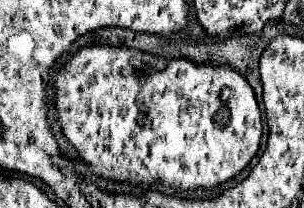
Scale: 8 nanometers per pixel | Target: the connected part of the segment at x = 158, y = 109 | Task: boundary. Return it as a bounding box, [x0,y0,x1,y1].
[55,45,261,191]

